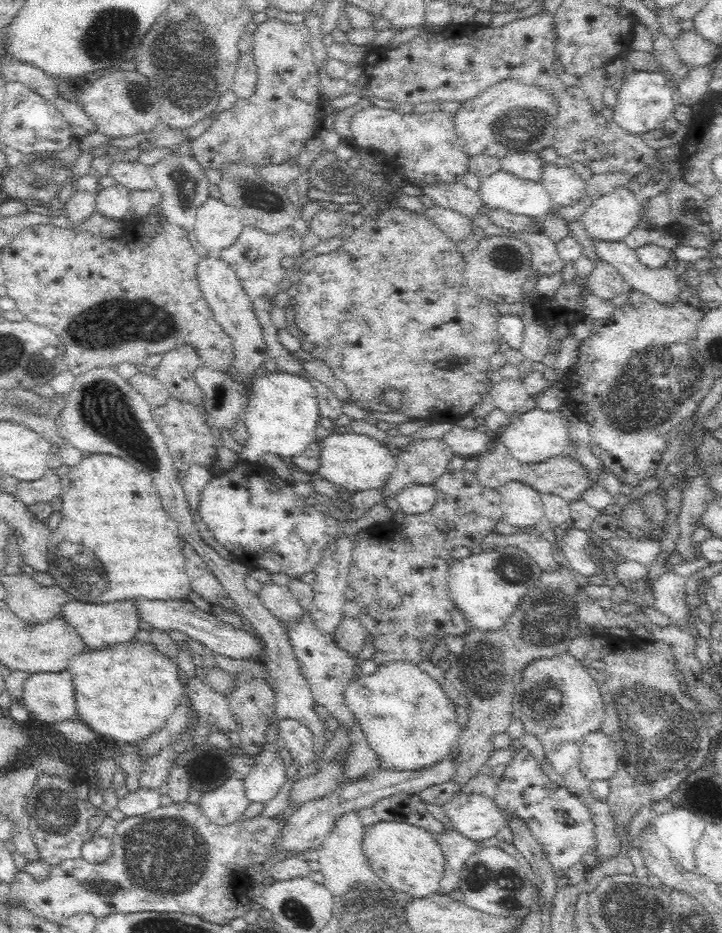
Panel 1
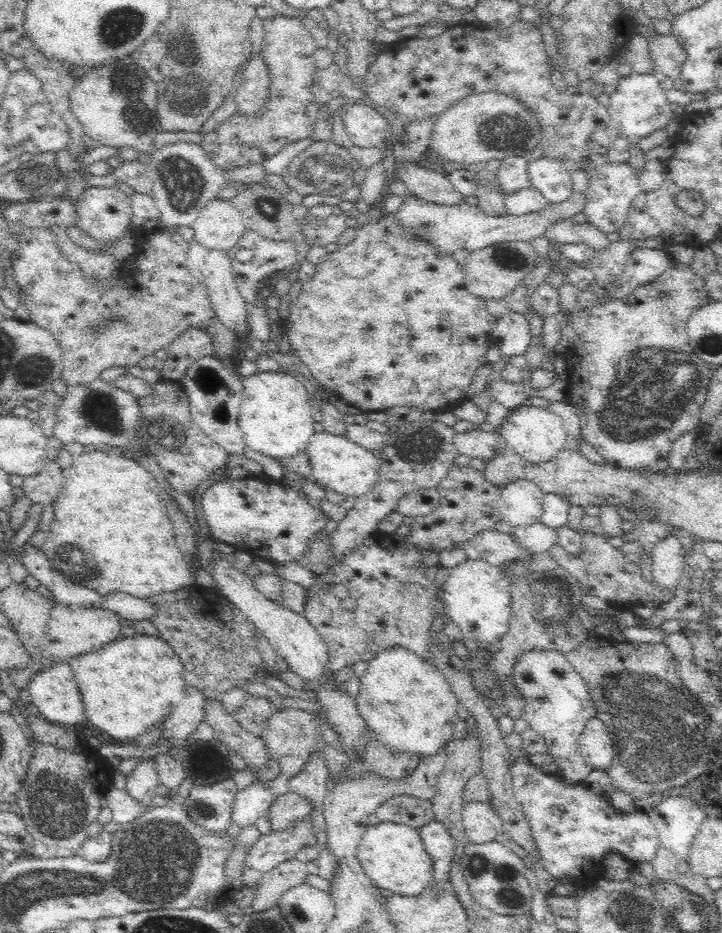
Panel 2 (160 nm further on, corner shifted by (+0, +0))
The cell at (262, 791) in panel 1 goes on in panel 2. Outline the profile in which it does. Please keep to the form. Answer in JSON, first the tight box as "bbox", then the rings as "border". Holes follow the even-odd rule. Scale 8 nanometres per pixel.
{"bbox":[230,781,275,828],"border":[[[256,781],[241,791],[237,791],[232,802],[230,824],[242,828],[254,825],[260,816],[266,816],[275,796]]]}

